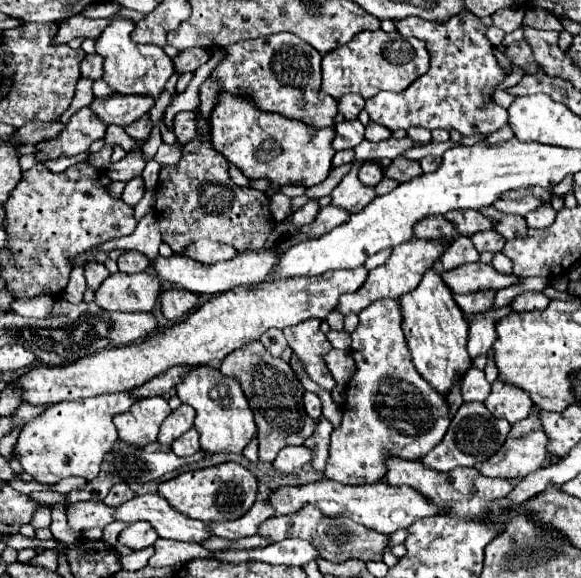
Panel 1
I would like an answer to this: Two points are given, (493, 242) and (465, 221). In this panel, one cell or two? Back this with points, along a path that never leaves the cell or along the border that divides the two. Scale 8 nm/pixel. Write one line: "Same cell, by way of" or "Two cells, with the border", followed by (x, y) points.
Two cells, with the border (471, 237), (475, 234), (478, 234), (479, 232), (495, 231)

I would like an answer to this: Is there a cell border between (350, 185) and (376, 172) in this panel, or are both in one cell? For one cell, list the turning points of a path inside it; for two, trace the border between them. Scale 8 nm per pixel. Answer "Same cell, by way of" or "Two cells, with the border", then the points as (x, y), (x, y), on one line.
Two cells, with the border (361, 162), (360, 168), (358, 169), (359, 180), (361, 180), (361, 182), (365, 186), (374, 188)

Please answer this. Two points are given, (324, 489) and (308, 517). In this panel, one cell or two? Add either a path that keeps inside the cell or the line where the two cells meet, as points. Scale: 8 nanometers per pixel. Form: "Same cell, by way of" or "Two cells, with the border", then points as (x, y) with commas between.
Two cells, with the border (281, 516), (299, 512), (305, 506), (314, 505), (315, 508), (318, 508), (323, 513), (323, 516), (328, 516), (332, 519), (340, 518)

